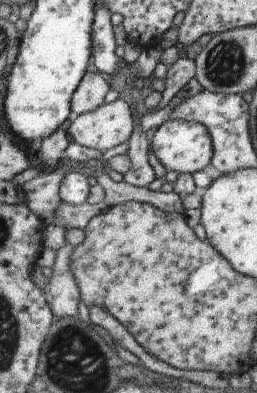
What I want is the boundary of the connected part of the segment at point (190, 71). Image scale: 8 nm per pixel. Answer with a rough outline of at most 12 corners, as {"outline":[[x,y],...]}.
{"outline":[[180,56],[167,67],[161,100],[153,113],[195,77],[194,60]]}

